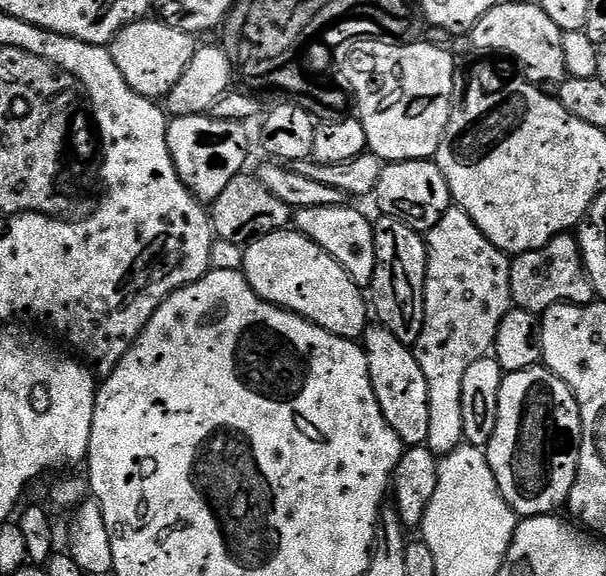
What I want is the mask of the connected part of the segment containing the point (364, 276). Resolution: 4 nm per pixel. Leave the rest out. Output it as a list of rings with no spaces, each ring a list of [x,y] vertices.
[[[348,203],[336,204],[335,206],[307,206],[296,209],[292,213],[291,220],[296,231],[302,232],[311,242],[315,242],[343,270],[347,270],[358,288],[365,290],[370,287],[375,278],[375,266],[377,255],[375,254],[375,234],[373,233],[374,221],[368,220],[357,208],[349,208]]]

